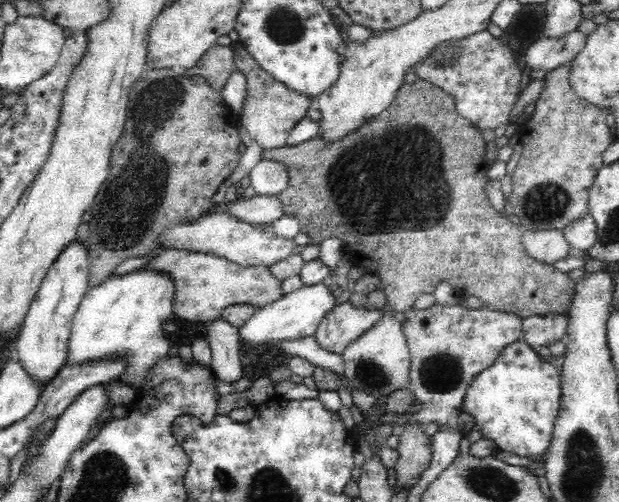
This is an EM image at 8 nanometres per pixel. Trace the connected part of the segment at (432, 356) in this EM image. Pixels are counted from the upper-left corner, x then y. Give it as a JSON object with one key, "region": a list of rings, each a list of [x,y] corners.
{"region":[[[432,305],[424,312],[404,313],[406,324],[402,324],[402,329],[412,353],[409,388],[416,394],[418,403],[422,404],[420,411],[413,413],[408,420],[413,424],[435,422],[458,429],[458,415],[462,412],[468,385],[479,372],[492,366],[505,346],[522,337],[523,319],[504,311],[474,310],[460,305]]]}

